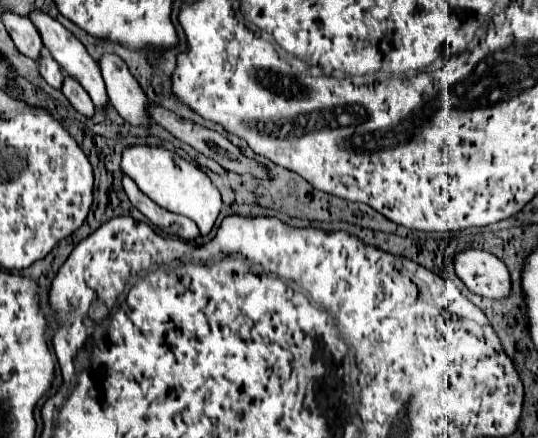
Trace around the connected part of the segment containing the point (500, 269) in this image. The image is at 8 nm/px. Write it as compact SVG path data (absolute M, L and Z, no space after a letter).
M468 249L456 254L454 269L464 285L480 297L502 299L510 293L510 275L506 265L488 251Z

